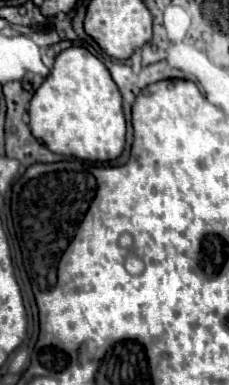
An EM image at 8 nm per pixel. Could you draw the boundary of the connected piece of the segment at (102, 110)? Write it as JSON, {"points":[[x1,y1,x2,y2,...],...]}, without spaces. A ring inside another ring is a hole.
{"points":[[72,46,56,56,50,74,30,100,28,114,32,136,54,154,108,162,124,150,126,120,122,114,122,96,108,68,86,48]]}

